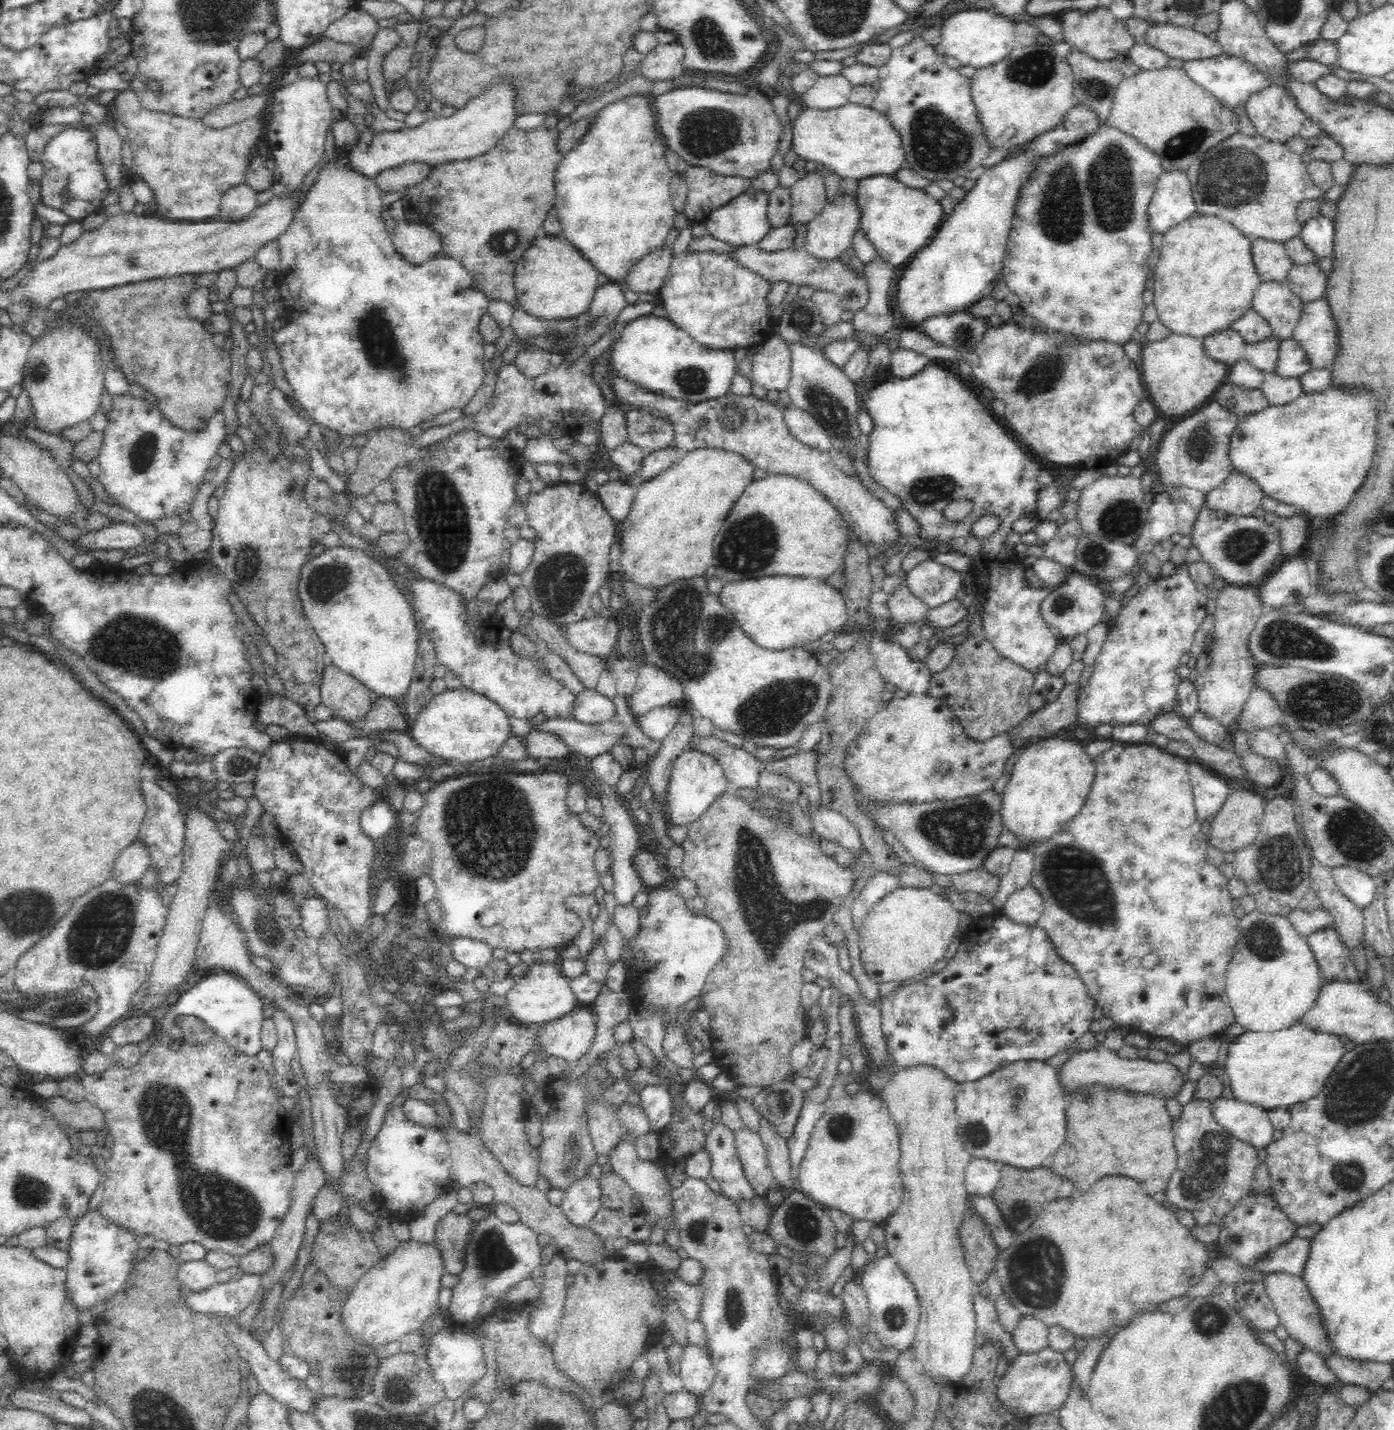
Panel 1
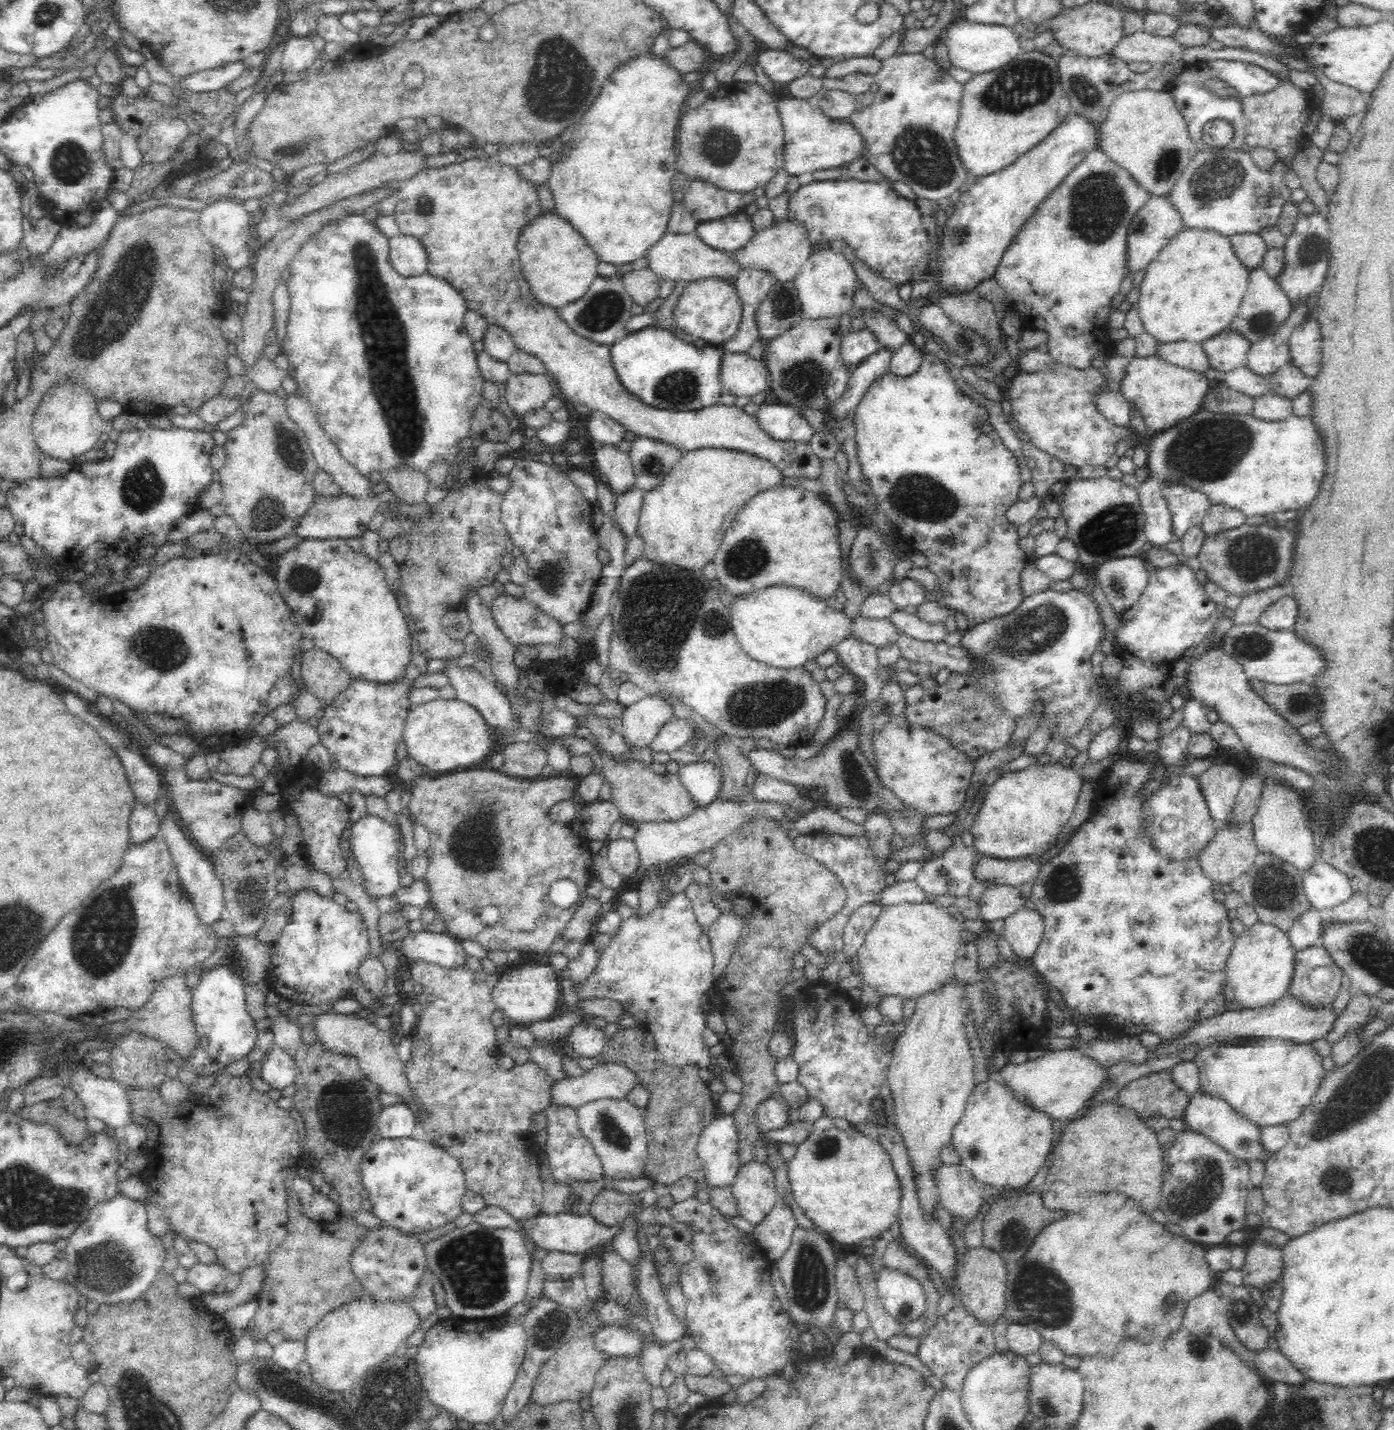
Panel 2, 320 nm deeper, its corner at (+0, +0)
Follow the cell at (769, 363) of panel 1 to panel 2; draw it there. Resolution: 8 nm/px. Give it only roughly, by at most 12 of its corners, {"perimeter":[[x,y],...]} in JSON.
{"perimeter":[[722,356],[721,387],[751,397],[770,387],[763,358]]}

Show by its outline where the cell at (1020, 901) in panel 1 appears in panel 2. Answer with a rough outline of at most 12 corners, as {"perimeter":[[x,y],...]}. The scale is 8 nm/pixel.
{"perimeter":[[1036,907],[1005,918],[1014,954],[1032,958],[1044,929]]}

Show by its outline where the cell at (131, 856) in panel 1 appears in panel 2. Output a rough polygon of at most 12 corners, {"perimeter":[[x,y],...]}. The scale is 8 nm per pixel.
{"perimeter":[[136,800],[129,844],[140,846],[159,834],[154,807]]}

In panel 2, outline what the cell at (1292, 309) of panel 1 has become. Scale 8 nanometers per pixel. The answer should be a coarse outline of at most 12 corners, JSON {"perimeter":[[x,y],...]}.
{"perimeter":[[1261,266],[1230,327],[1258,342],[1286,324],[1292,299]]}

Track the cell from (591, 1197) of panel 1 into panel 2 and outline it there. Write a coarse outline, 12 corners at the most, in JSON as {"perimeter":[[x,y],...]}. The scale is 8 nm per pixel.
{"perimeter":[[590,1211],[518,1220],[538,1248],[587,1255],[618,1225]]}

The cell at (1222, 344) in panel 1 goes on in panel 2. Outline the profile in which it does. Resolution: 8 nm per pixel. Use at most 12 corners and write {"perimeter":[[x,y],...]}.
{"perimeter":[[1201,342],[1161,343],[1158,355],[1181,368],[1206,372],[1210,357]]}

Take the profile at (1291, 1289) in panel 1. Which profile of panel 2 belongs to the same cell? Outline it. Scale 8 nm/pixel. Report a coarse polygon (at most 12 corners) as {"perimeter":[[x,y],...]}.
{"perimeter":[[1248,1240],[1243,1284],[1263,1290],[1282,1282],[1283,1249]]}

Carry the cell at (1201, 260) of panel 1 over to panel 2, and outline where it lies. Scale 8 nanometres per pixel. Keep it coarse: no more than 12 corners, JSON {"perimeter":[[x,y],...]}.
{"perimeter":[[1185,228],[1146,266],[1137,308],[1162,343],[1230,327],[1250,270]]}

